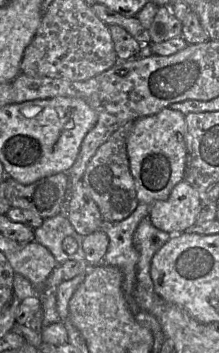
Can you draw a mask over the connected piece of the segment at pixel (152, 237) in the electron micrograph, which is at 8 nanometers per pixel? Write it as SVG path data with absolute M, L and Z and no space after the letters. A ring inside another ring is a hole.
M148 217L141 220L134 233L133 242L139 254L137 282L139 286L146 288L148 294L155 294L150 275L151 260L171 236L171 234L153 226Z

